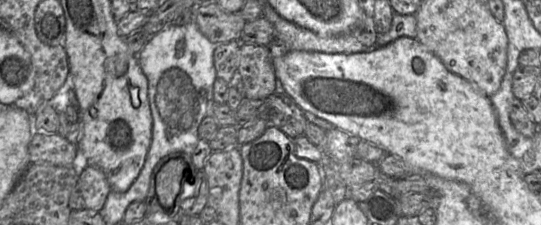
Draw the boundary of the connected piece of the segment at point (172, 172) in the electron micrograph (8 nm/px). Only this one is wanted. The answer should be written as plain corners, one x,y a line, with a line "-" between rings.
172,158
164,164
157,174
155,191
163,208
170,209
174,206
186,167
187,163
184,159

